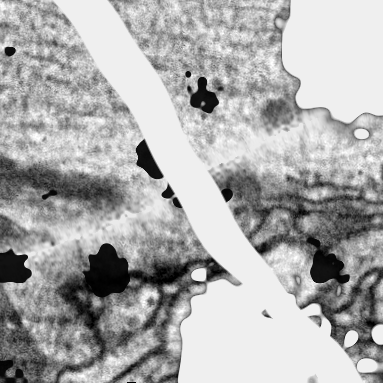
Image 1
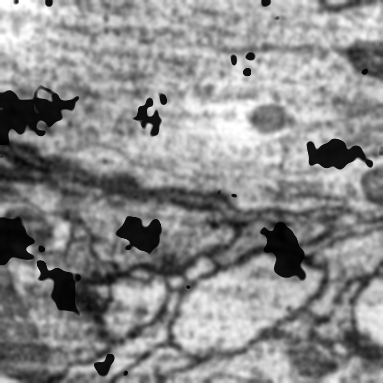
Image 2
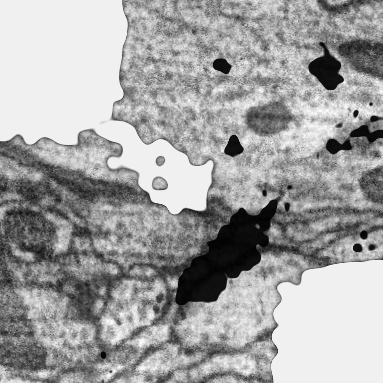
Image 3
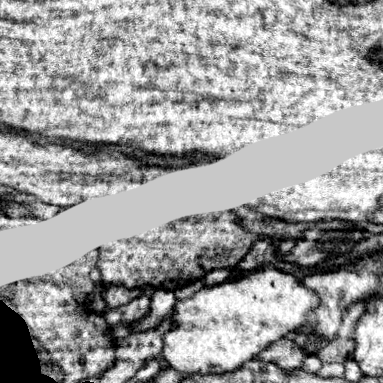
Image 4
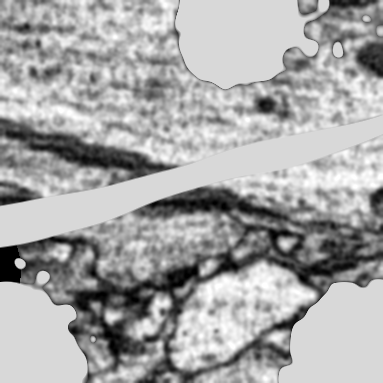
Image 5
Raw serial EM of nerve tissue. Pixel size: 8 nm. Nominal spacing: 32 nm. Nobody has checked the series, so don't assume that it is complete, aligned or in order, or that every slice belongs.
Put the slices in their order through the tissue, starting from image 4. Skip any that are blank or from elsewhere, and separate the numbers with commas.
4, 5, 1, 2, 3

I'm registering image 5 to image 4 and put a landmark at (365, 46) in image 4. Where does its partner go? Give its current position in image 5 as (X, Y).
(365, 47)

